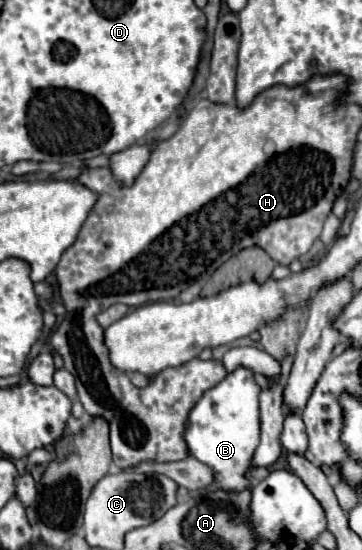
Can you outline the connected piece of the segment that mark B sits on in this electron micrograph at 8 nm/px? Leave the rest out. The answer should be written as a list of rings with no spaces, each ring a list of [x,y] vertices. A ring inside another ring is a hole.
[[[241,366],[209,388],[187,416],[185,442],[189,456],[207,464],[213,480],[225,492],[243,492],[251,486],[247,472],[253,468],[251,460],[259,444],[259,394],[261,386],[255,382],[255,372]]]

